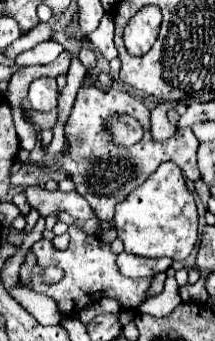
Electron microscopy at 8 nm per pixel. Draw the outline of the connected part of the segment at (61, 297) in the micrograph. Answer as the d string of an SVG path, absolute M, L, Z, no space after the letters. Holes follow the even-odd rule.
M76 226L68 227L68 234L70 235L70 244L66 250L56 250L52 241L42 238L32 246L32 252L36 256L36 268L32 272L32 278L28 282L28 288L38 292L38 294L46 294L50 296L56 304L58 310L66 316L72 310L78 312L94 302L98 302L100 298L114 298L122 304L124 310L134 310L138 308L146 298L148 298L148 290L152 284L152 278L140 278L140 280L132 280L126 278L118 272L116 266L116 254L112 252L110 244L102 242L98 236L84 234L82 230L78 230ZM48 266L66 266L66 274L64 278L54 284L48 286L40 280L40 274L48 268Z

